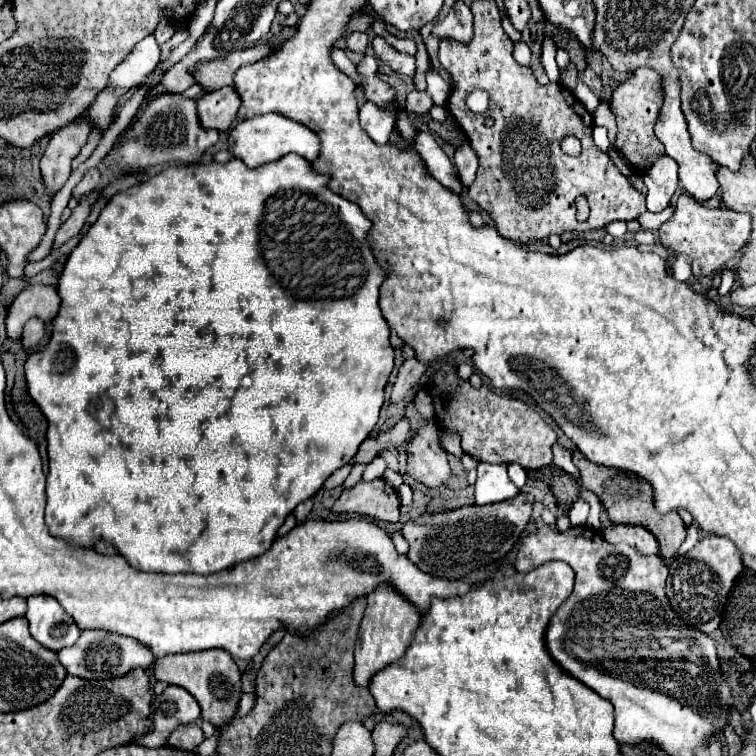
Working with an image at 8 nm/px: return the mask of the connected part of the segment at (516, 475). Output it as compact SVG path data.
M510 464L510 466L508 466L508 474L510 474L510 480L512 480L518 488L524 486L524 482L526 482L526 470L524 470L520 464Z

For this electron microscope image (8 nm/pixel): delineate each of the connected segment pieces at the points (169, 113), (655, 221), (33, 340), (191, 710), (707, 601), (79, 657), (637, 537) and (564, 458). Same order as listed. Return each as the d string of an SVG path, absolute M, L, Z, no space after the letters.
M162 94L142 104L138 120L128 132L126 140L112 148L112 152L104 158L104 164L120 164L130 168L146 168L170 162L194 164L210 146L216 144L216 140L216 130L204 130L200 126L194 100L186 100L180 94Z
M670 204L662 214L648 214L648 212L644 212L644 214L638 218L638 222L640 222L642 228L646 228L646 230L658 230L673 214L674 208L673 205Z
M32 318L32 320L28 320L26 326L24 326L22 344L24 344L26 348L32 348L32 346L36 346L36 344L44 338L44 334L46 334L46 324L44 324L40 318Z
M168 686L160 696L154 698L152 704L154 730L142 734L140 738L134 738L134 742L144 748L166 746L166 736L174 728L178 728L180 724L192 724L198 718L200 706L196 698L180 686Z
M714 534L706 536L692 550L688 550L684 558L676 556L670 564L670 576L666 584L666 596L670 600L670 606L686 624L698 628L700 632L712 634L722 620L728 592L742 570L742 554L736 550L730 538Z
M82 632L80 638L68 646L62 648L58 652L60 662L66 666L68 674L72 676L80 676L84 680L104 680L104 678L118 678L128 674L130 670L142 666L144 670L152 668L156 662L156 656L150 652L150 648L146 648L144 644L138 644L138 640L130 640L128 636L114 636L110 632Z
M618 524L602 526L600 534L610 544L626 542L626 544L638 548L638 552L642 552L642 554L658 554L658 542L656 542L654 534L642 526L618 526Z
M558 442L552 446L552 450L554 450L554 464L560 466L564 472L568 472L580 484L580 474L578 474L578 468L574 466L574 462L572 462L572 454L564 446L560 446Z

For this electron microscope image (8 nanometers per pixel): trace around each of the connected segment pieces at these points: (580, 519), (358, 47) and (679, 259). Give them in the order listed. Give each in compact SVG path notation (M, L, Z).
M578 498L578 500L572 504L570 512L568 512L572 526L584 526L584 524L586 524L586 518L588 518L588 510L590 510L590 508L588 508L588 502L584 502L582 498Z
M354 32L348 36L348 48L354 52L366 52L368 44L370 44L370 38L364 32Z
M686 254L676 256L676 262L672 266L672 276L676 280L680 280L680 282L686 282L692 276L692 272L690 272L690 256L686 256Z

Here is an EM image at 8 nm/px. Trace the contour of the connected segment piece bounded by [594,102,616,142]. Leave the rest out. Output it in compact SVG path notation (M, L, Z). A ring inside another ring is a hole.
M600 102L598 110L594 112L594 120L596 120L596 124L604 124L608 128L608 138L610 138L610 142L614 142L616 140L616 120L614 120L614 114L608 104Z

